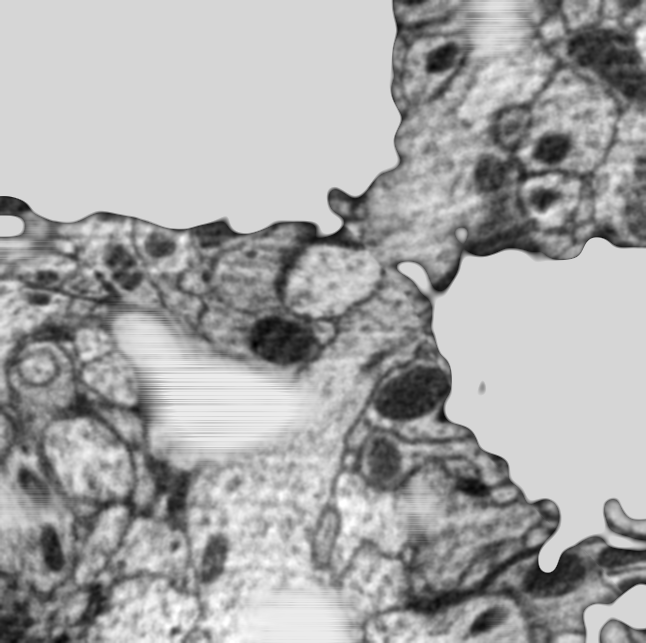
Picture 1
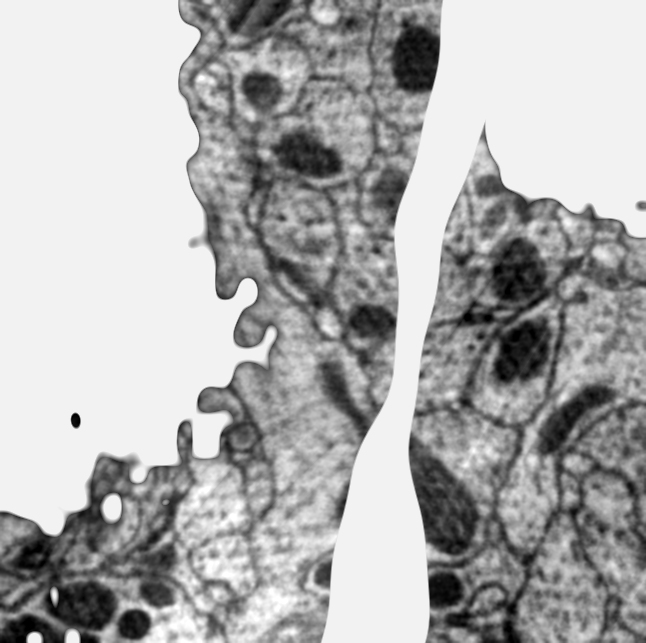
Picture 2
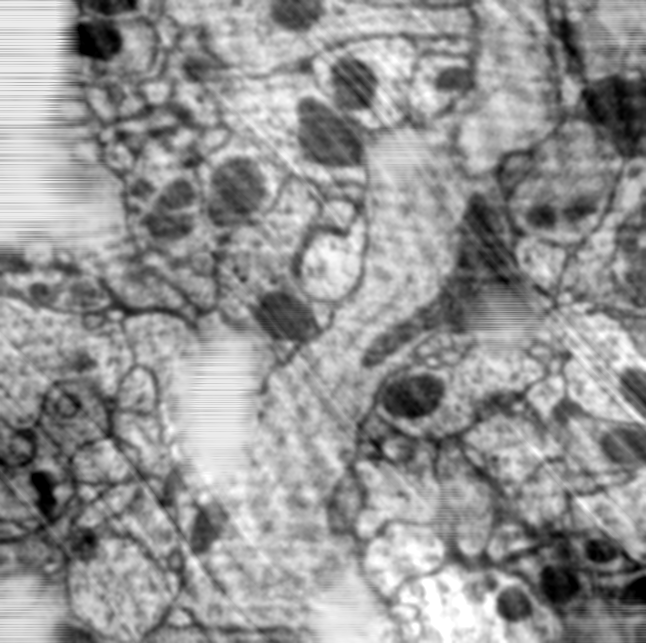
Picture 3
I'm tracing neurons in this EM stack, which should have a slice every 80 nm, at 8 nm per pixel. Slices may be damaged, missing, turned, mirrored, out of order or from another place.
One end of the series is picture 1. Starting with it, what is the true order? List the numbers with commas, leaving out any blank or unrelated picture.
1, 3, 2

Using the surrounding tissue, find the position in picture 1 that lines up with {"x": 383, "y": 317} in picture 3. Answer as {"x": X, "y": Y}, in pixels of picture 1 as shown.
{"x": 394, "y": 322}

